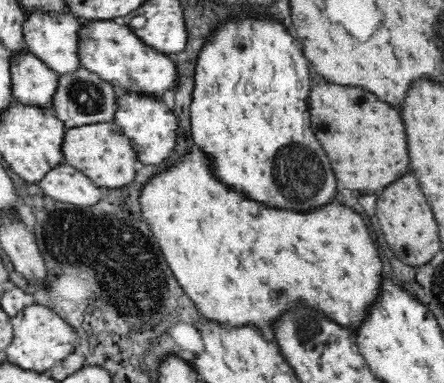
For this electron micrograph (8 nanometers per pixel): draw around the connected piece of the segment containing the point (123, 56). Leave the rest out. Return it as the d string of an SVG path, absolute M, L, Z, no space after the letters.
M85 20L81 25L76 49L81 66L109 82L116 90L141 91L169 98L175 85L175 64L170 56L141 43L129 27L113 21Z

